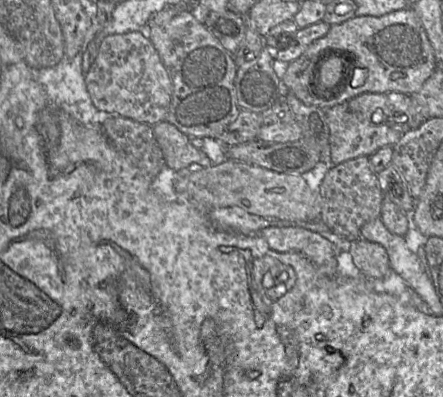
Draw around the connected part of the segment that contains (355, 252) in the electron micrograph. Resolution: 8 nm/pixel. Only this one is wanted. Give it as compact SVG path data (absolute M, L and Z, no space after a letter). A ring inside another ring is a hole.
M359 238L351 242L350 253L364 277L381 281L391 270L386 249L378 243Z

